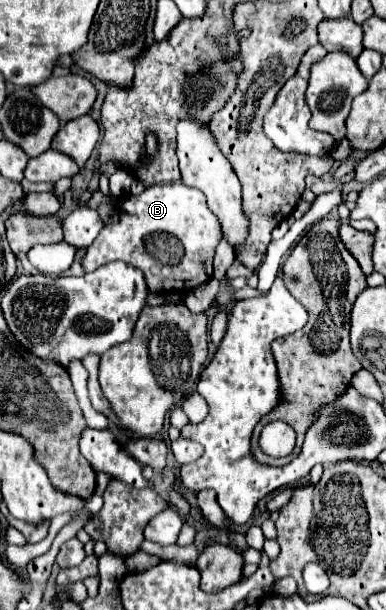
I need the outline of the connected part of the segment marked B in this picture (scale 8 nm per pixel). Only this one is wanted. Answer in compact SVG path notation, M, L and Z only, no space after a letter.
M182 181L168 185L150 185L138 197L126 195L118 203L116 215L118 221L104 225L96 241L86 249L86 255L82 259L82 267L86 271L94 271L110 261L124 261L144 273L150 291L164 289L180 293L188 293L212 277L212 259L216 253L216 245L222 239L222 233L218 233L218 219L214 219L214 213L206 207L206 197L202 195L202 191L186 187Z

